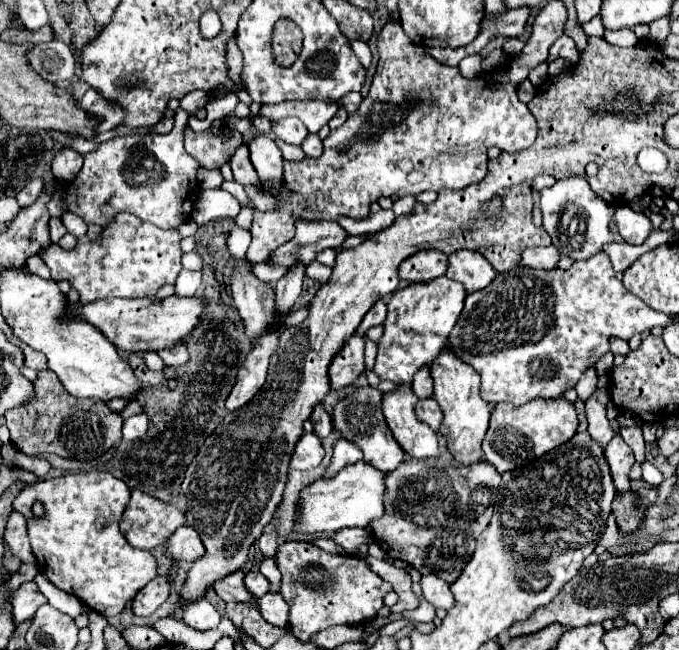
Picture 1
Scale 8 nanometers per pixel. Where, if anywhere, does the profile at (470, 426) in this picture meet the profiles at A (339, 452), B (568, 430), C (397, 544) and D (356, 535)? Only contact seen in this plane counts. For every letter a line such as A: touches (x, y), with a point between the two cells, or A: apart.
A: apart
B: touches (485, 433)
C: touches (461, 463)
D: apart

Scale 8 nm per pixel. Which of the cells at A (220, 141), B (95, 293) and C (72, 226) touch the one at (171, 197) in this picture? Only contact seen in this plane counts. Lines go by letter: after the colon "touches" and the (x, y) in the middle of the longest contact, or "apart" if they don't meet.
A: touches (187, 151)
B: touches (141, 220)
C: touches (79, 216)

